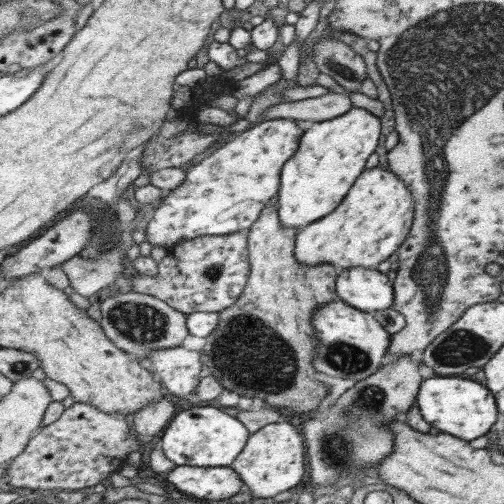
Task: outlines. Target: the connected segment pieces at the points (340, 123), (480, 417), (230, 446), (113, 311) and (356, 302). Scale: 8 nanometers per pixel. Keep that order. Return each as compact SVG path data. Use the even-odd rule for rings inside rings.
M351 107L334 119L303 123L300 127L303 128L303 144L299 144L299 152L295 152L290 162L283 167L282 186L277 198L283 227L295 228L297 231L313 224L315 220L330 215L342 202L353 181L365 168L365 160L373 154L379 142L379 117L361 107Z
M435 376L421 381L417 392L417 408L427 424L439 432L451 434L457 439L469 442L489 434L496 420L497 412L493 395L487 387L465 377Z
M211 406L185 409L177 413L167 427L159 446L176 466L232 467L234 461L245 451L252 436L237 416L230 416Z
M137 291L115 294L105 299L101 305L101 324L107 336L117 347L126 350L130 356L137 358L142 364L155 350L177 348L185 342L190 329L187 326L185 312L179 312L167 301L156 296L141 294Z
M361 266L338 273L336 294L351 307L368 313L393 304L392 283L385 273Z

